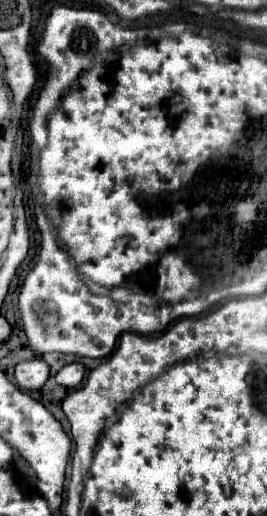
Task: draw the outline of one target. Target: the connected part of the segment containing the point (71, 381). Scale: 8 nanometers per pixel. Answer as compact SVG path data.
M68 363L64 365L58 373L56 373L56 381L62 385L62 387L68 387L68 389L74 389L76 385L80 385L84 377L84 365L82 363Z

